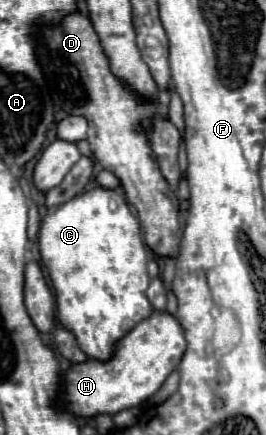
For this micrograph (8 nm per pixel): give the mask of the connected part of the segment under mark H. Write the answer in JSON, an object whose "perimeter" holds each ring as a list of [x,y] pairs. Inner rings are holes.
{"perimeter":[[[153,312],[145,322],[139,322],[121,342],[117,342],[117,350],[113,350],[113,358],[101,362],[95,358],[87,358],[81,364],[71,364],[71,368],[61,376],[61,382],[65,382],[65,402],[69,402],[69,410],[73,410],[73,416],[91,418],[97,414],[115,414],[133,406],[143,404],[149,396],[153,396],[165,378],[177,368],[183,352],[187,348],[183,328],[177,322],[175,316],[167,312]]]}

